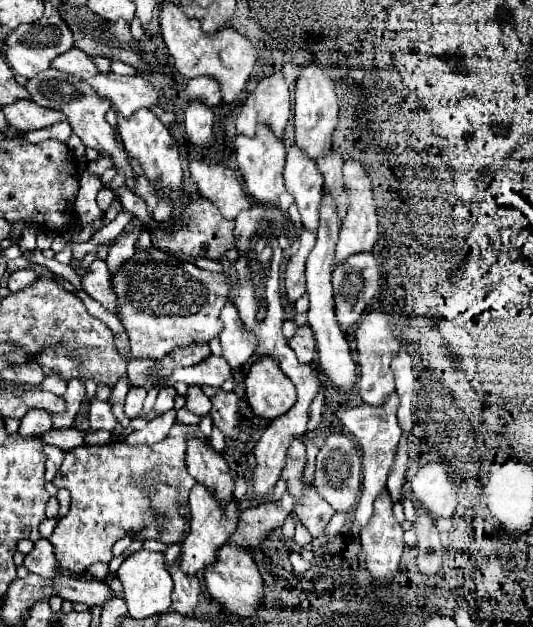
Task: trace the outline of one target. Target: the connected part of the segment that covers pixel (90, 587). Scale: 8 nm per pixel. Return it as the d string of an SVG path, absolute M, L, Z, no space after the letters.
M55 575L53 585L55 585L55 593L61 599L69 599L73 603L75 601L87 603L89 607L103 605L107 597L113 595L113 591L109 591L107 585L101 581L83 581L83 579L73 579L67 575Z

